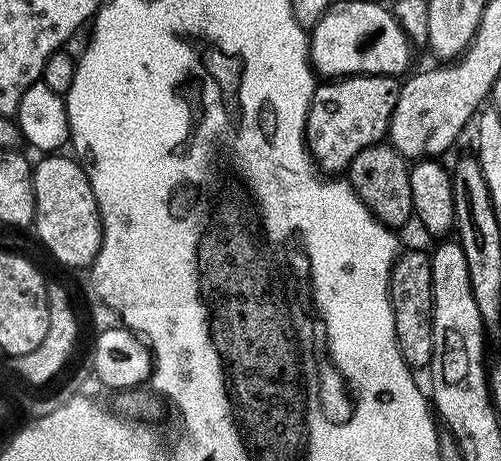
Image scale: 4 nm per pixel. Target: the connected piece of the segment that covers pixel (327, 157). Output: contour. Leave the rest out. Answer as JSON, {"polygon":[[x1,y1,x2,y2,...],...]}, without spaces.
{"polygon":[[350,76,332,78,317,87,310,102,304,139,321,173,343,173,358,150,366,150,366,146,381,143,387,137,394,106,398,106,400,85,395,76]]}

